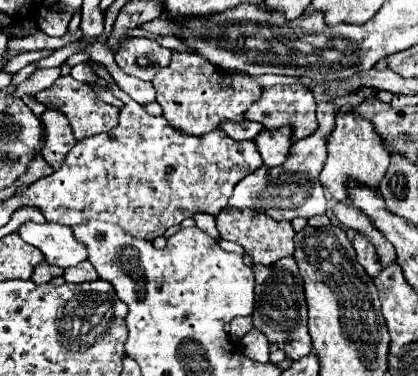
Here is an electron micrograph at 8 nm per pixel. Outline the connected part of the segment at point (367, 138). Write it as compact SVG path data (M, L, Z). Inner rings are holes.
M341 107L335 117L335 127L333 127L331 135L327 137L327 159L325 159L325 167L319 175L323 187L337 201L345 203L345 201L349 201L347 187L345 187L347 179L355 179L369 189L377 189L387 167L389 167L389 151L385 151L385 145L381 143L381 137L377 135L373 123L355 115L353 107Z

